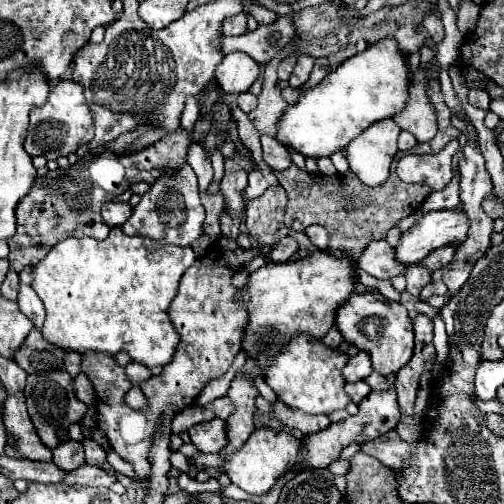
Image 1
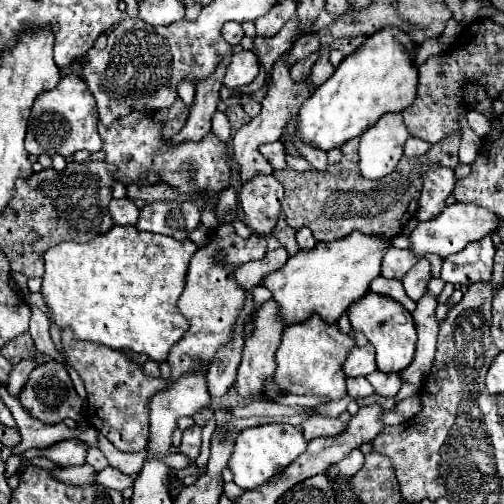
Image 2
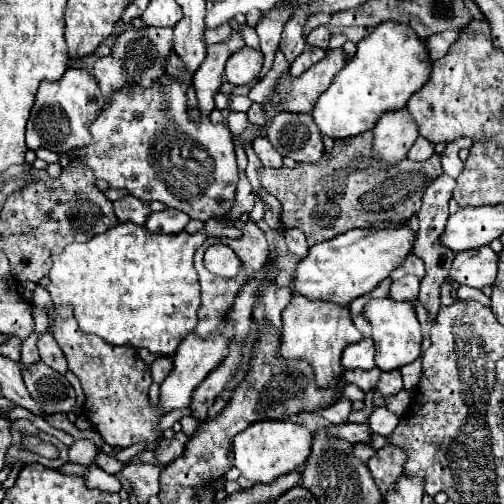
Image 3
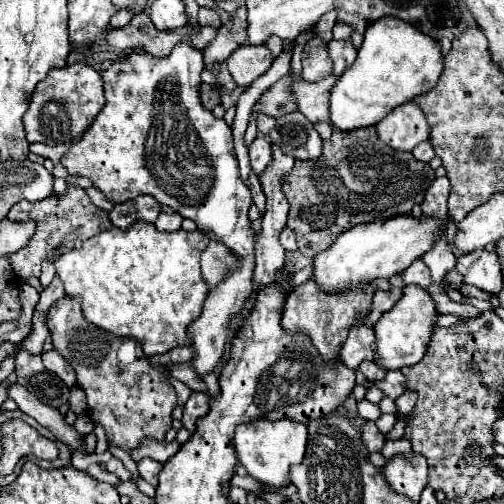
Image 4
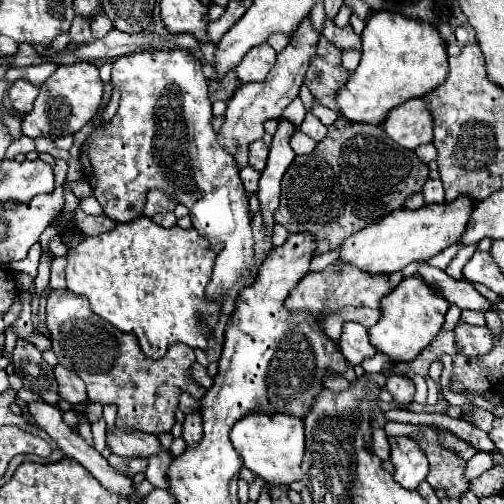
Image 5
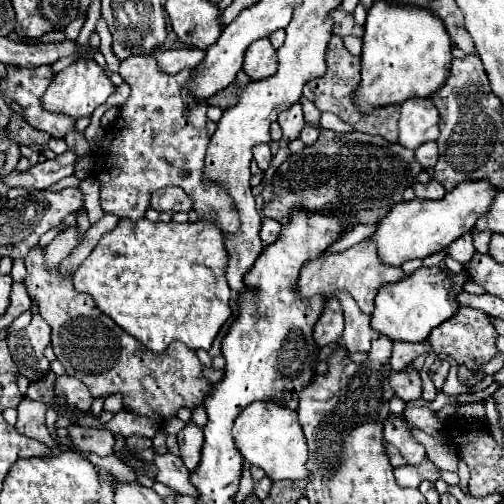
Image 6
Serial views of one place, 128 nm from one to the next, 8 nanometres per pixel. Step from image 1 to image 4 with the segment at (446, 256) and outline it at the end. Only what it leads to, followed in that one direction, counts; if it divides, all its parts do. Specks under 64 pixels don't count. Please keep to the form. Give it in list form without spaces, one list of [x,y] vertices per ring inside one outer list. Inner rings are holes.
[[[392,288],[388,292],[386,290],[378,290],[374,294],[374,300],[372,300],[372,312],[364,318],[364,324],[372,326],[382,316],[382,312],[390,310],[400,300],[400,294],[402,294],[402,288]]]

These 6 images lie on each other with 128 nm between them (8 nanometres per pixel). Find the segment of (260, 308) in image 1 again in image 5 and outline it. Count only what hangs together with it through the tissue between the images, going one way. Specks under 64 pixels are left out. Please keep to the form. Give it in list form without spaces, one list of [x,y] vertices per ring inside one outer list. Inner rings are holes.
[[[456,200],[456,204],[426,204],[420,210],[402,208],[400,212],[392,212],[392,216],[348,236],[340,246],[338,264],[354,264],[372,276],[380,276],[398,272],[412,262],[426,262],[460,240],[470,212],[472,204],[468,204],[468,200]]]

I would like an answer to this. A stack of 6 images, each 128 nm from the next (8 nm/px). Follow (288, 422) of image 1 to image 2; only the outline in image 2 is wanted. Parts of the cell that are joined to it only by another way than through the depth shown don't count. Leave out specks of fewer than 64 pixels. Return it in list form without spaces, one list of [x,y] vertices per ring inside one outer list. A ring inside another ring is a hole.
[[[310,416],[302,424],[302,434],[306,440],[320,438],[320,436],[336,436],[344,430],[344,422],[338,418],[320,418],[320,416]]]

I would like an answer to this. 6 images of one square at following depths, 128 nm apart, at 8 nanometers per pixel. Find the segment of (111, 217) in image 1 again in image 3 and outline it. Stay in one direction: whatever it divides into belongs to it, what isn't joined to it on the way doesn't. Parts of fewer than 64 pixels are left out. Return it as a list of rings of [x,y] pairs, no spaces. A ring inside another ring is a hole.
[[[124,196],[114,202],[114,214],[120,222],[134,222],[138,226],[144,226],[150,208],[146,202],[134,198],[134,196]]]

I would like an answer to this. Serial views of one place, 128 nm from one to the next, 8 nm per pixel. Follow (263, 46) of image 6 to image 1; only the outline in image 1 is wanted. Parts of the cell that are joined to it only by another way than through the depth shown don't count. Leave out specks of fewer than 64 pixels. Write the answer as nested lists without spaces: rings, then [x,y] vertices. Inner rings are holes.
[[[232,52],[222,58],[222,62],[216,66],[214,80],[226,94],[240,94],[248,92],[254,80],[260,74],[260,66],[242,52]]]

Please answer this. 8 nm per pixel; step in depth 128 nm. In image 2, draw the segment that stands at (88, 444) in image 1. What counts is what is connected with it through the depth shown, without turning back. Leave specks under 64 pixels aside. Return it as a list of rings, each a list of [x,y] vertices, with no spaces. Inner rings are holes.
[[[90,446],[90,448],[88,448],[86,462],[88,462],[88,464],[94,468],[94,470],[104,470],[104,468],[108,466],[108,460],[104,460],[102,452],[100,452],[98,448],[94,448],[94,446]]]

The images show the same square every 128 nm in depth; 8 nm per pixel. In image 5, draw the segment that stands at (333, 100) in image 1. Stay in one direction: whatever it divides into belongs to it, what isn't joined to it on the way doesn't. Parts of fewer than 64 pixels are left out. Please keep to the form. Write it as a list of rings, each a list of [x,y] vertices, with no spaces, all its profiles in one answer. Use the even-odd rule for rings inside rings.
[[[374,12],[366,28],[362,32],[362,60],[354,72],[348,74],[348,82],[336,92],[336,104],[340,108],[340,116],[350,122],[362,122],[362,124],[380,124],[386,114],[404,104],[410,98],[422,98],[424,94],[438,88],[448,74],[448,62],[446,62],[446,44],[440,40],[440,34],[436,34],[436,28],[430,24],[420,24],[416,20],[408,20],[394,12]]]

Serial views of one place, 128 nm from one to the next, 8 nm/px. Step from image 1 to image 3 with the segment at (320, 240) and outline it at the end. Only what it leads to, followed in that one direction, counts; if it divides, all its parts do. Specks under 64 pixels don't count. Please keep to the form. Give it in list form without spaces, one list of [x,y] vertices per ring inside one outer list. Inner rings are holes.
[[[286,230],[284,238],[286,238],[286,244],[288,244],[290,252],[294,252],[300,258],[304,258],[308,254],[308,244],[306,244],[304,232],[300,232],[300,230]]]

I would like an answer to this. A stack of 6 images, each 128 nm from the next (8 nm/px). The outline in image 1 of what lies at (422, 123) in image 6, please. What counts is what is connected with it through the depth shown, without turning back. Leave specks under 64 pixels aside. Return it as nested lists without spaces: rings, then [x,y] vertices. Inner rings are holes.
[[[386,118],[382,122],[374,122],[346,146],[344,152],[350,170],[366,186],[378,186],[386,182],[392,158],[398,152],[398,134],[400,128],[396,126],[396,122],[392,118]]]

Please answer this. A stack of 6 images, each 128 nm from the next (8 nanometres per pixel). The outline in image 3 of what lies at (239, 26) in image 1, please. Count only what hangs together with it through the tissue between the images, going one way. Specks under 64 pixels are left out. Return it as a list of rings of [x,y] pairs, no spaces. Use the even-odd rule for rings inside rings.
[[[222,24],[220,28],[214,28],[212,32],[204,32],[204,40],[206,44],[214,44],[214,42],[226,42],[232,34],[232,26],[230,24]]]

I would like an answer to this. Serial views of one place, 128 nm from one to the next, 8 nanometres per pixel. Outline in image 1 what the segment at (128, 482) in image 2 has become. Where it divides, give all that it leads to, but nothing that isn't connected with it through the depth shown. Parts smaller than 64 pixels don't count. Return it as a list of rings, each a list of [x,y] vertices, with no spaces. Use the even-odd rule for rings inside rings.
[[[84,464],[76,470],[70,470],[64,474],[64,480],[62,484],[66,486],[110,486],[116,478],[112,474],[106,474],[102,468],[98,466],[90,466],[90,464]]]

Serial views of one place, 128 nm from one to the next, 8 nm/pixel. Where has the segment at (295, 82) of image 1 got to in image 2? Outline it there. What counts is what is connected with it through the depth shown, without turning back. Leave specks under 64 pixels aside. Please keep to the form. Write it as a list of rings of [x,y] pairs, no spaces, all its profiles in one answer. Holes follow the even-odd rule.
[[[312,54],[304,60],[298,60],[296,66],[292,66],[292,70],[288,72],[286,64],[284,64],[284,56],[274,64],[272,68],[272,86],[268,90],[268,96],[264,98],[262,102],[262,112],[252,118],[248,124],[244,124],[232,138],[232,164],[234,168],[238,170],[238,178],[242,184],[250,182],[254,176],[258,174],[264,174],[264,176],[270,176],[272,174],[272,166],[268,164],[268,160],[258,152],[258,146],[260,144],[266,144],[266,142],[276,142],[280,136],[282,136],[282,130],[284,130],[284,124],[290,120],[292,114],[296,114],[302,106],[302,100],[306,100],[310,96],[310,90],[306,86],[306,78],[310,74],[310,68],[314,66],[314,62],[318,60],[318,54]],[[292,76],[292,78],[290,78]],[[294,82],[300,82],[300,84],[292,84]]]

